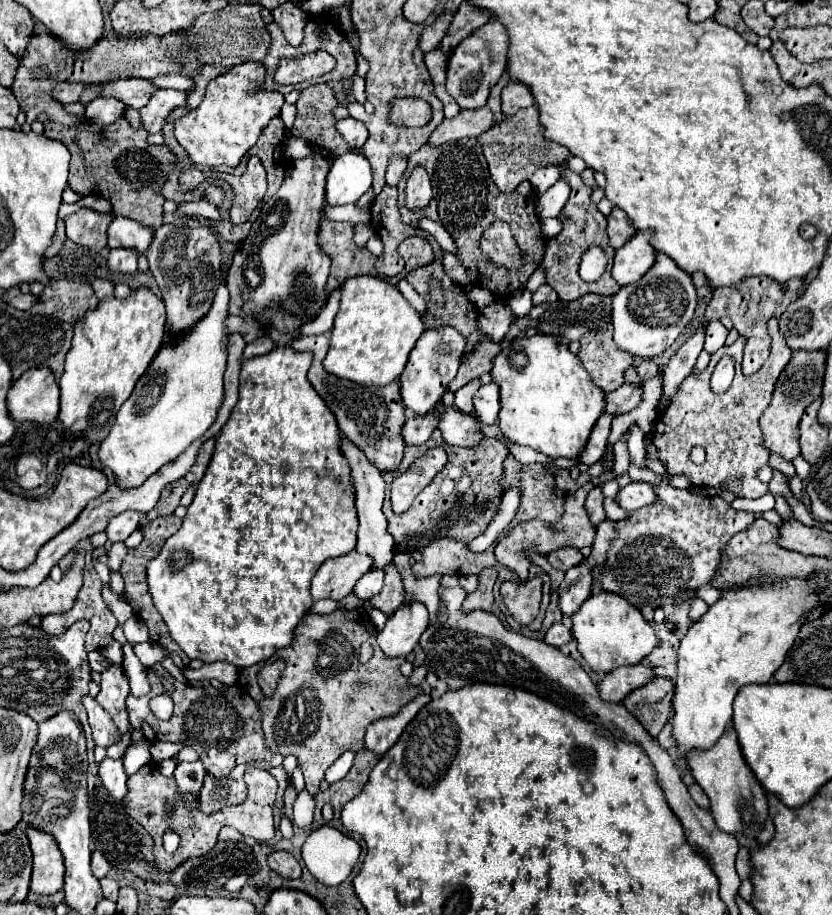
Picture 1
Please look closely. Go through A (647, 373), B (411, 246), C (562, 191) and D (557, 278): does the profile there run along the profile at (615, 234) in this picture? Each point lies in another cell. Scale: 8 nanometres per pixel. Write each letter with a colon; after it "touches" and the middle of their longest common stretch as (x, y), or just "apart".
A: apart
B: apart
C: apart
D: touches (607, 235)

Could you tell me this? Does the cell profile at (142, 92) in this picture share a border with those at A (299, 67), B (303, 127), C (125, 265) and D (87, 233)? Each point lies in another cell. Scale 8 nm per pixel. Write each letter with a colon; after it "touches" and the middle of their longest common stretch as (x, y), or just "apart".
A: apart
B: apart
C: apart
D: apart

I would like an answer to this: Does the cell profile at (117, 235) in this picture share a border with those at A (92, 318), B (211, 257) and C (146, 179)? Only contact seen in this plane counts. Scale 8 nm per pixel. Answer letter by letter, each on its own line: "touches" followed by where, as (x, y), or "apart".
A: apart
B: touches (149, 243)
C: touches (135, 220)

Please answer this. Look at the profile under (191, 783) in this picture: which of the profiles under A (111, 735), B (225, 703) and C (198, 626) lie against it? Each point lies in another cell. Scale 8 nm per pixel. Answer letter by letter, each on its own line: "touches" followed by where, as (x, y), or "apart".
A: apart
B: touches (203, 765)
C: apart

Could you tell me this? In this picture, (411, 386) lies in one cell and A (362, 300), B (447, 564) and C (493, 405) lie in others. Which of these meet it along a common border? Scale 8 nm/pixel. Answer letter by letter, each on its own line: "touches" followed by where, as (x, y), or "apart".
A: touches (410, 354)
B: apart
C: apart

